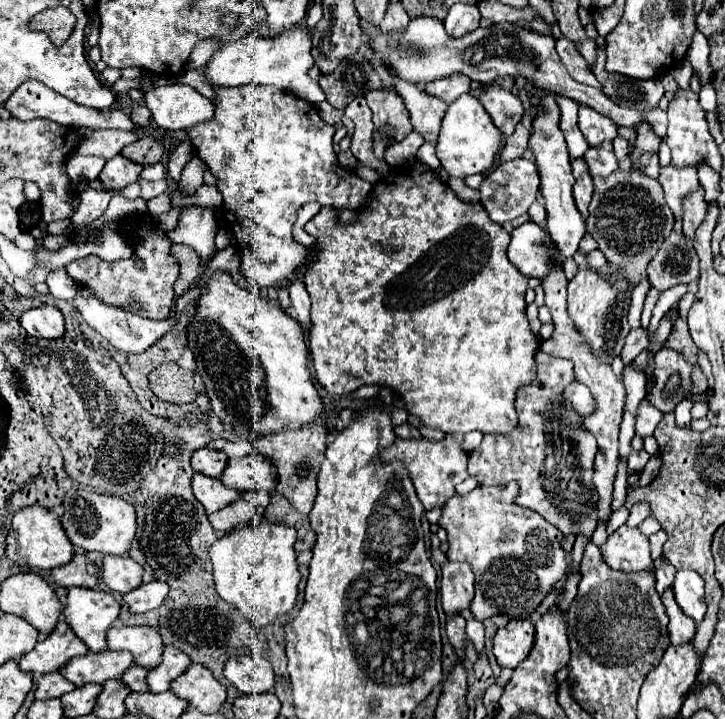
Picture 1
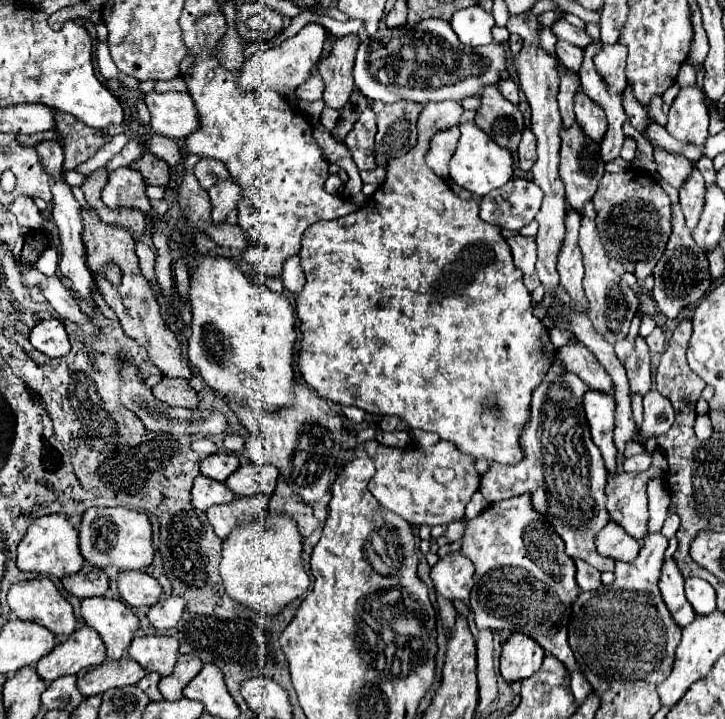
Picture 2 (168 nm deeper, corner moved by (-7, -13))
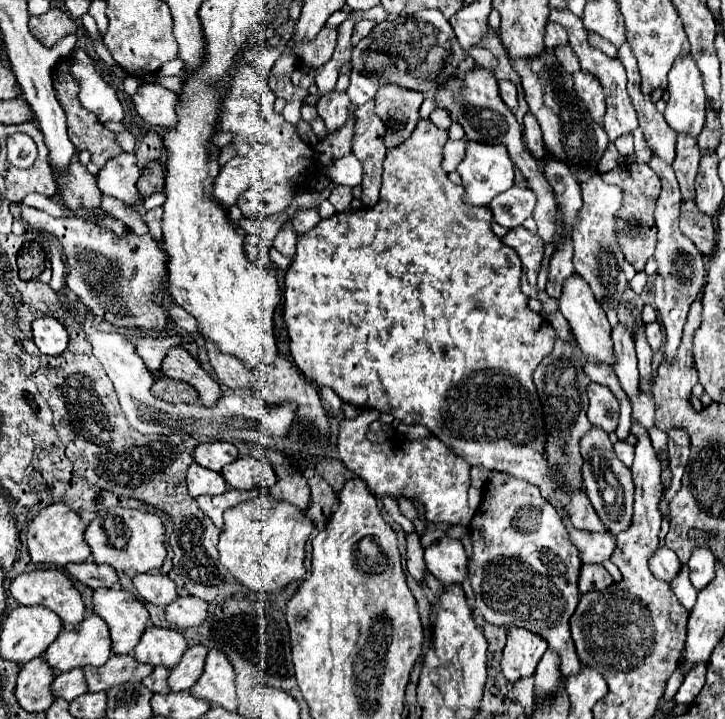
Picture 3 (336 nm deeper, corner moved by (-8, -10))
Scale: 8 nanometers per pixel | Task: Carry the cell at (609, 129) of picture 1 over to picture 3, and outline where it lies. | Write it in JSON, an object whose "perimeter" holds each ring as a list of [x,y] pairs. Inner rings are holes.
{"perimeter":[[[583,71],[573,75],[573,79],[575,79],[575,91],[581,97],[581,101],[587,105],[591,119],[595,123],[601,123],[605,115],[605,93],[603,93],[601,83],[597,83],[593,75],[583,73]]]}

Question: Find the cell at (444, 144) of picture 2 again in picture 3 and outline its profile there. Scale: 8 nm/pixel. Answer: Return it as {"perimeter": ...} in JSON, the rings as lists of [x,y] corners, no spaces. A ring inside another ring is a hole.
{"perimeter":[[[465,139],[447,141],[443,147],[443,169],[445,169],[445,173],[455,171],[457,165],[461,163],[463,155],[465,155]]]}

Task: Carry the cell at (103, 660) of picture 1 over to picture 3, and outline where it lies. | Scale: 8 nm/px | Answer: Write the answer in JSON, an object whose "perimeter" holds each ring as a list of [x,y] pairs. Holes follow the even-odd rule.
{"perimeter":[[[111,655],[109,661],[101,667],[85,667],[85,679],[91,693],[107,691],[113,685],[125,681],[141,681],[153,671],[151,665],[139,663],[131,655]]]}

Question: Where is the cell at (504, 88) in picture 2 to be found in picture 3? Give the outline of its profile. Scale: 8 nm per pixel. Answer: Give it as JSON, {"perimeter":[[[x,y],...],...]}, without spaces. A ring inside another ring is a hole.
{"perimeter":[[[499,81],[499,91],[501,91],[501,99],[509,105],[511,111],[517,111],[517,89],[511,81]]]}

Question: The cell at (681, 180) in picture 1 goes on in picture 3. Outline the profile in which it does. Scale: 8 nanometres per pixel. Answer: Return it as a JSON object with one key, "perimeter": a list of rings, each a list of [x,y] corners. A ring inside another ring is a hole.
{"perimeter":[[[621,45],[619,51],[619,61],[623,63],[627,71],[627,91],[633,101],[633,107],[637,111],[639,127],[647,139],[647,145],[651,151],[661,157],[665,163],[675,161],[675,145],[677,145],[677,133],[665,123],[663,115],[657,111],[657,107],[651,103],[649,95],[643,95],[639,89],[639,71],[637,71],[637,61],[633,59],[633,53],[629,51],[629,45]]]}

